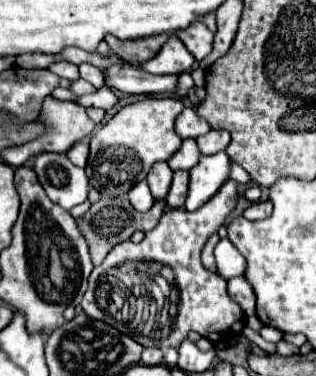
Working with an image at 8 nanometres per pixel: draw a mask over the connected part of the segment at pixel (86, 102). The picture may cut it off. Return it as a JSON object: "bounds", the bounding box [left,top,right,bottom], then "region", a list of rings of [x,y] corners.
{"bounds":[67,88,119,110],"region":[[[97,88],[97,92],[93,92],[89,96],[79,96],[79,98],[77,96],[67,96],[67,100],[75,100],[75,102],[83,104],[85,108],[87,106],[97,106],[97,108],[103,108],[103,110],[109,110],[119,102],[119,98],[115,96],[115,92],[111,88]]]}

